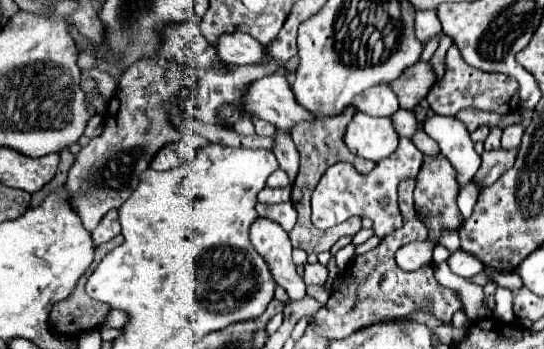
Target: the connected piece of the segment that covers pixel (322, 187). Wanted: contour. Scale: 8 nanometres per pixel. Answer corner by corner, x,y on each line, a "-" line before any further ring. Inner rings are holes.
400,137
398,149
382,159
368,175
360,175
352,163
336,163
332,165
324,177
320,179
314,195
312,195
312,223
318,229
330,229
338,223
344,223
350,217
368,217
374,221
374,233
378,237
390,235
392,231
400,229
404,225
404,219
400,219
398,209
398,183
416,177
422,167
424,155
422,151
406,137

